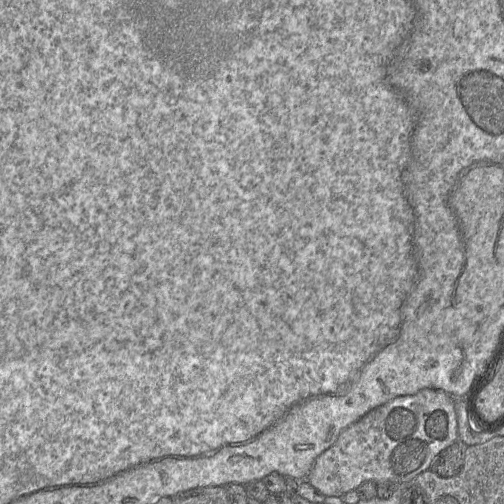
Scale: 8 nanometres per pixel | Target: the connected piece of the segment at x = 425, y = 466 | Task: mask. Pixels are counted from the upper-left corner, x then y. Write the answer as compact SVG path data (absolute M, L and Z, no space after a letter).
M422 389L414 395L399 396L379 406L343 430L336 442L315 460L306 480L324 496L341 497L365 481L394 482L411 485L422 472L429 470L433 459L458 442L455 399L442 390Z

